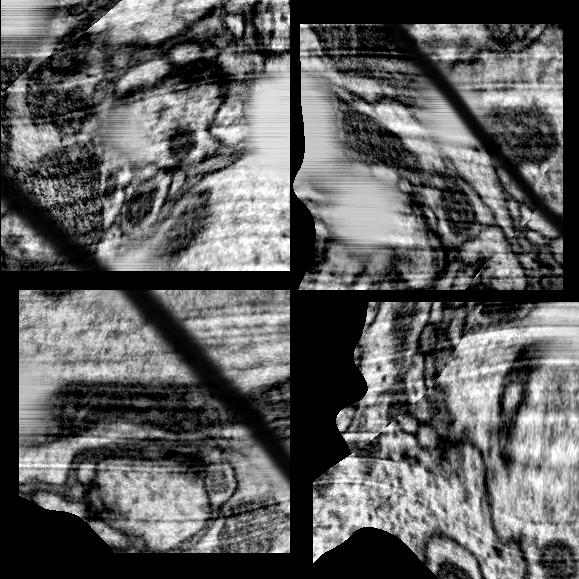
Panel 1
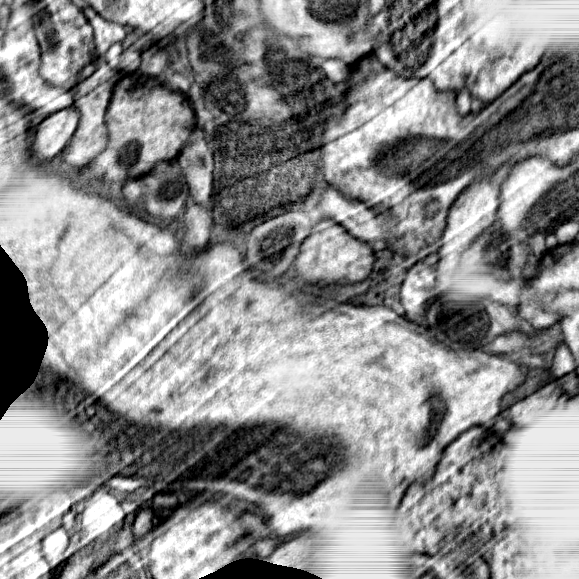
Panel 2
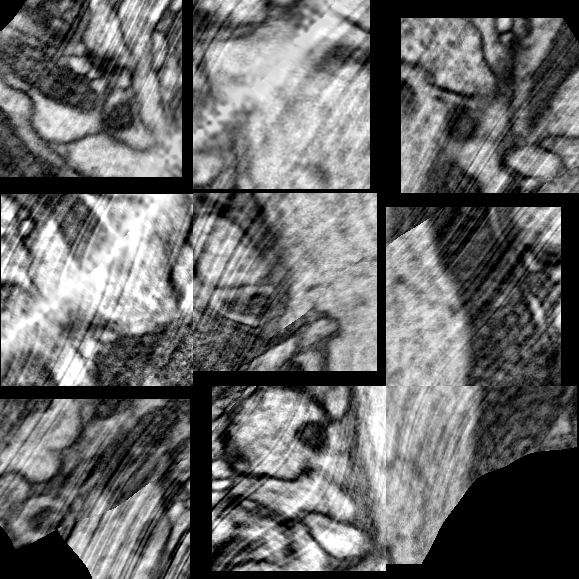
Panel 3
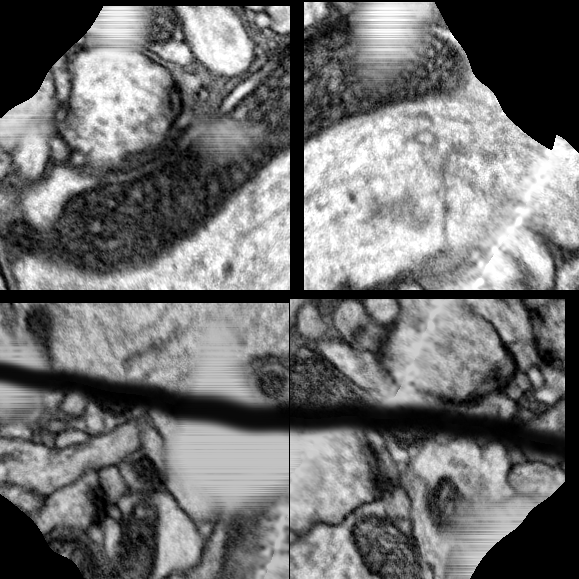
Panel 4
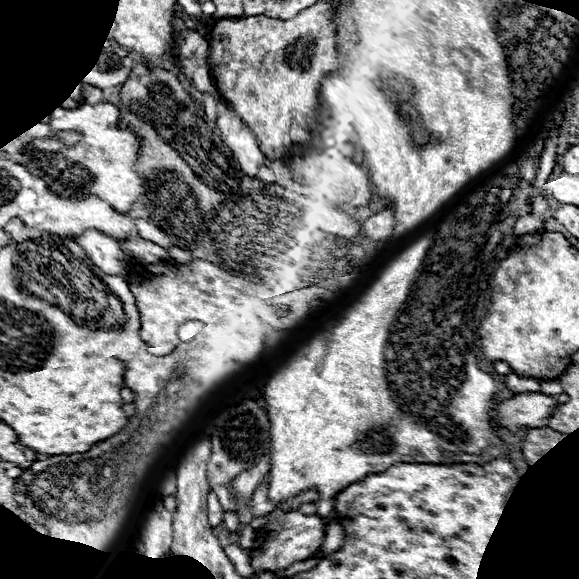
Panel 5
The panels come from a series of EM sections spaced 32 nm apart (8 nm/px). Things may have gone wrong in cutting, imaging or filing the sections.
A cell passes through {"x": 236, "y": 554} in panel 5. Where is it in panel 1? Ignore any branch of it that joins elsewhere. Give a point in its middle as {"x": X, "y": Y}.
{"x": 437, "y": 306}

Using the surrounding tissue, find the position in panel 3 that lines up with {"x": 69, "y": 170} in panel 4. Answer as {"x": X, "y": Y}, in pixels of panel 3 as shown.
{"x": 501, "y": 187}

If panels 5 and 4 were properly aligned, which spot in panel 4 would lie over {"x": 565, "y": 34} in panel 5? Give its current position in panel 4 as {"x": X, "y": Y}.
{"x": 433, "y": 36}

